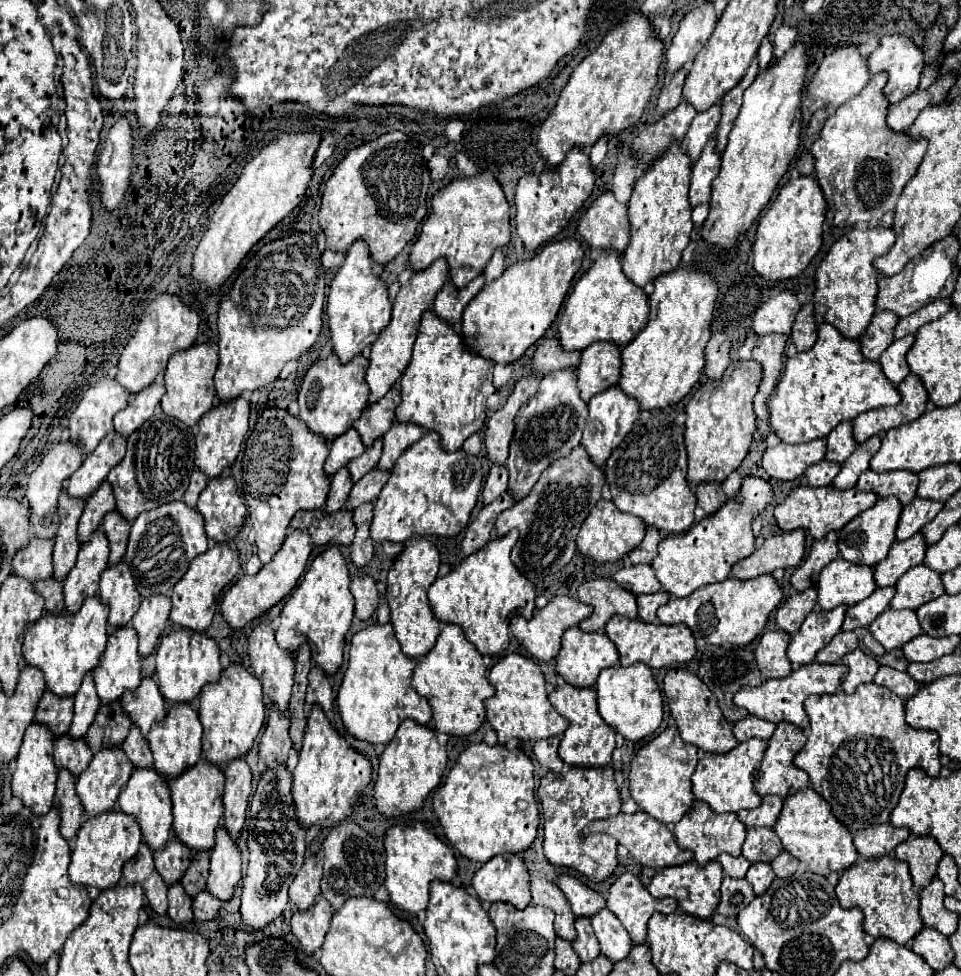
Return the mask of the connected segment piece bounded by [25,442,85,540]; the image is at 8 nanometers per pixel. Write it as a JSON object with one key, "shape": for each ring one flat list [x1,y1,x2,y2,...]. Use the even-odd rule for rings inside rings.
{"shape":[[57,442,51,448,51,452,45,454,43,462,35,468,35,472,29,476,29,486,27,486,25,500,29,502,29,524,31,524,31,530,37,538,43,538,43,540,55,538,57,528,59,528,59,516,57,516,59,492,63,490,65,480,81,466,83,458,85,458,83,452,79,452,79,448,75,448,75,444]]}

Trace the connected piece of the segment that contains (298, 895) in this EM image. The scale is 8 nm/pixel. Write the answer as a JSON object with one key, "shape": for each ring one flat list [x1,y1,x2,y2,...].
{"shape":[[319,856,305,858,299,874,291,882,289,898,295,910,309,910,319,896,319,882,321,882,321,866,323,862]]}

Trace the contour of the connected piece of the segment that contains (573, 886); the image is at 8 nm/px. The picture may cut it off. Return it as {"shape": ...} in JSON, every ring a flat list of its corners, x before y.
{"shape":[[559,876,559,884,561,892,567,896,573,912,577,918,585,916,585,918,593,918,597,912,601,912,605,908,605,898,597,892,593,892,589,886,581,884,577,878,573,876]]}

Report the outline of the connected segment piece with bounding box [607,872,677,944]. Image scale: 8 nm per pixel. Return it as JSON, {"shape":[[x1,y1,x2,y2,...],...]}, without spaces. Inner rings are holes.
{"shape":[[627,872,611,886,607,908,619,918,623,928,629,932,633,944,645,944,647,922,651,914,673,914,677,910,677,900,653,898,647,888,633,874]]}

